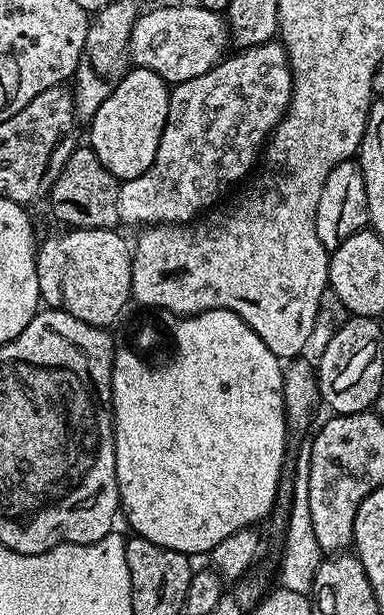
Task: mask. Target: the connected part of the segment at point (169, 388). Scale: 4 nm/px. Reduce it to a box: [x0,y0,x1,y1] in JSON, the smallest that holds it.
[111,310,289,556]

